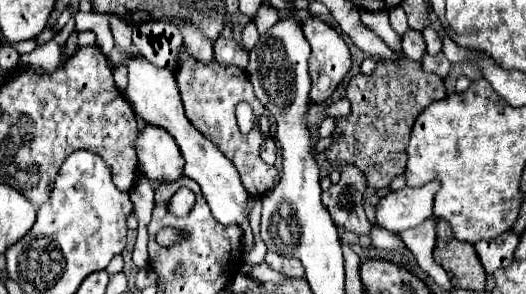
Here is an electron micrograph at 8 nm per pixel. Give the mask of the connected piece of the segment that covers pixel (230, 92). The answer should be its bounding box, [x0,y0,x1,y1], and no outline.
[173,44,277,196]

